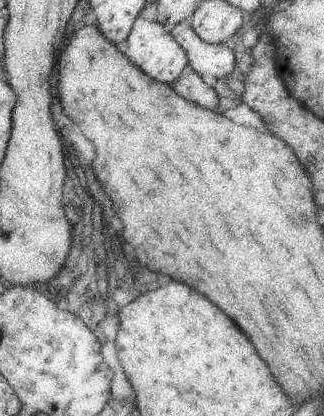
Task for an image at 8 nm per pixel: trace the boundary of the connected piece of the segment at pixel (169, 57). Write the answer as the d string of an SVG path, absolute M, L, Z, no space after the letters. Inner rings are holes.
M140 16L134 20L132 28L125 38L126 51L124 56L136 64L142 72L158 82L174 82L183 68L187 65L187 56L184 49L174 40L174 37L157 21L149 22Z

